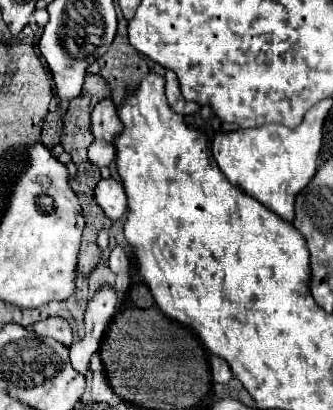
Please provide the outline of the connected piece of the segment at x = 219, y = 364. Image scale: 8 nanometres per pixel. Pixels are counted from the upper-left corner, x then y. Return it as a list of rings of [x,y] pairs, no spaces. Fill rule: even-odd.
[[[211,355],[211,373],[213,373],[215,383],[227,383],[233,377],[227,361],[217,355]]]

